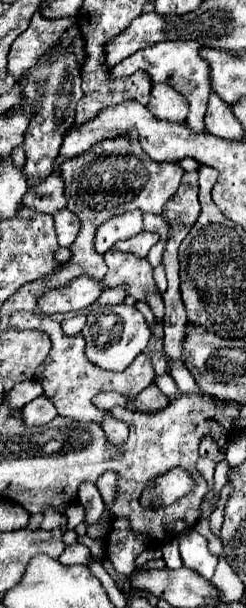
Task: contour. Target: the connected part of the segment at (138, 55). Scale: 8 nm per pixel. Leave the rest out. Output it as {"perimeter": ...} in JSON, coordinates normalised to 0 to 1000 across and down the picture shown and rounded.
{"perimeter":[[[740,64],[659,67],[659,71],[634,71],[626,77],[569,81],[545,90],[488,100],[455,113],[455,123],[463,127],[512,127],[512,123],[537,123],[561,113],[577,113],[577,117],[610,120],[618,133],[699,140],[772,169],[772,186],[764,186],[764,196],[756,196],[764,209],[780,215],[829,215],[829,186],[837,186],[837,169],[846,169],[846,156],[854,156],[862,143],[854,143],[854,107],[821,97],[821,90],[813,90],[821,81],[829,77],[805,67],[740,67]]]}

